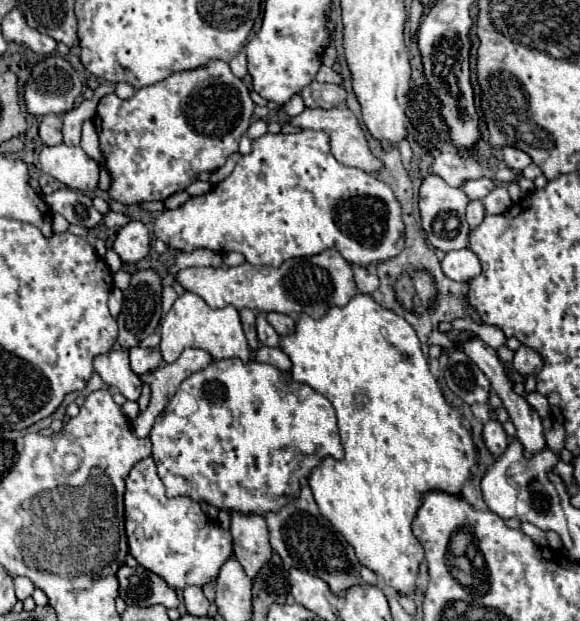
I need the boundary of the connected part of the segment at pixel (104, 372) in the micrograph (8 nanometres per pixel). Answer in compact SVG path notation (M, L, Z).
M111 350L107 354L99 354L93 360L95 372L109 384L115 386L127 400L139 400L141 396L141 380L133 374L129 366L127 350Z

